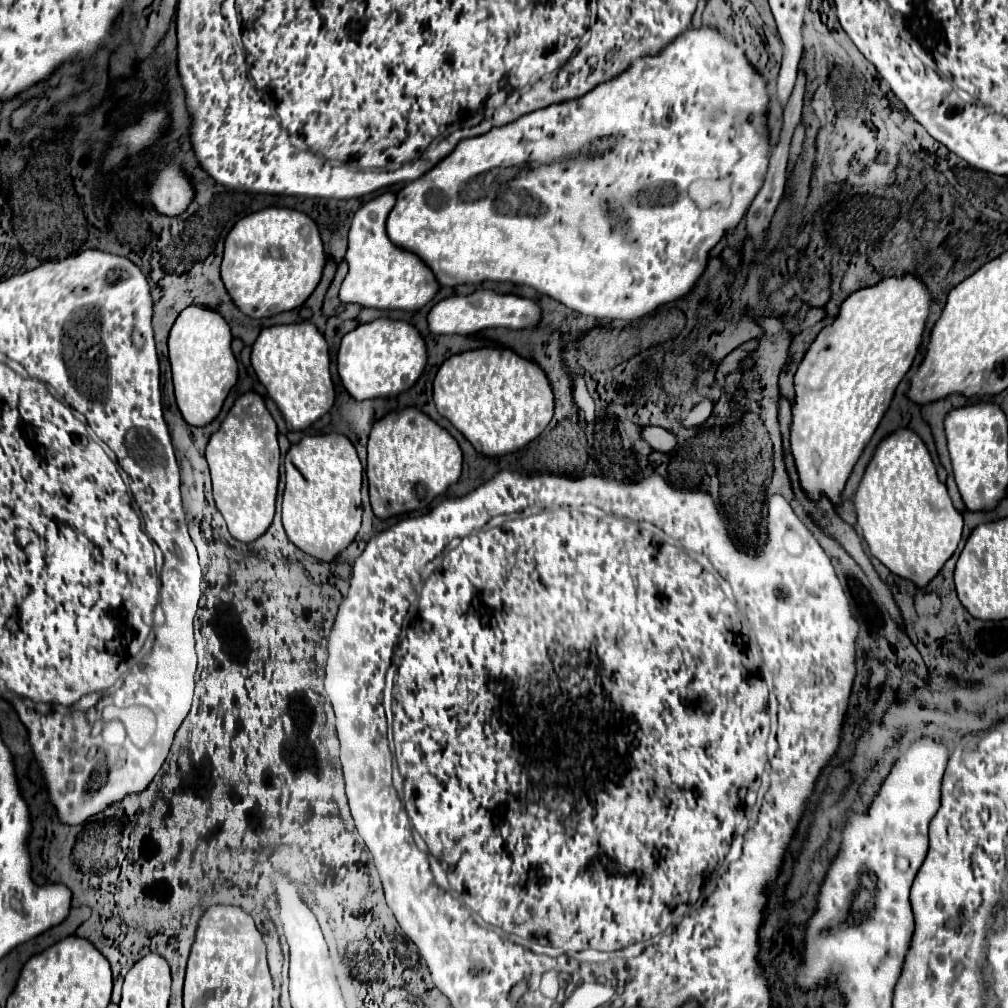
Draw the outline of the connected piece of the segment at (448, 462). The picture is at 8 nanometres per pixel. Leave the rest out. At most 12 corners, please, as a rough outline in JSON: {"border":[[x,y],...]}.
{"border":[[418,408],[368,436],[378,518],[424,510],[460,478],[458,442]]}

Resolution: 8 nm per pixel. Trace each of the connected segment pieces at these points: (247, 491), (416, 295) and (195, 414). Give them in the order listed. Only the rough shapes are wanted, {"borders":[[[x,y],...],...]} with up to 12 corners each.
{"borders":[[[256,392],[210,436],[214,502],[240,542],[272,524],[278,428]],[[396,196],[356,210],[344,304],[418,310],[440,288],[386,236]],[[182,310],[168,350],[190,426],[210,424],[236,384],[218,312]]]}

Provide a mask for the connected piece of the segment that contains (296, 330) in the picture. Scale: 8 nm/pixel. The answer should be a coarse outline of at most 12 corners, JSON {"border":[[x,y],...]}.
{"border":[[314,324],[264,328],[250,362],[292,430],[332,408]]}

